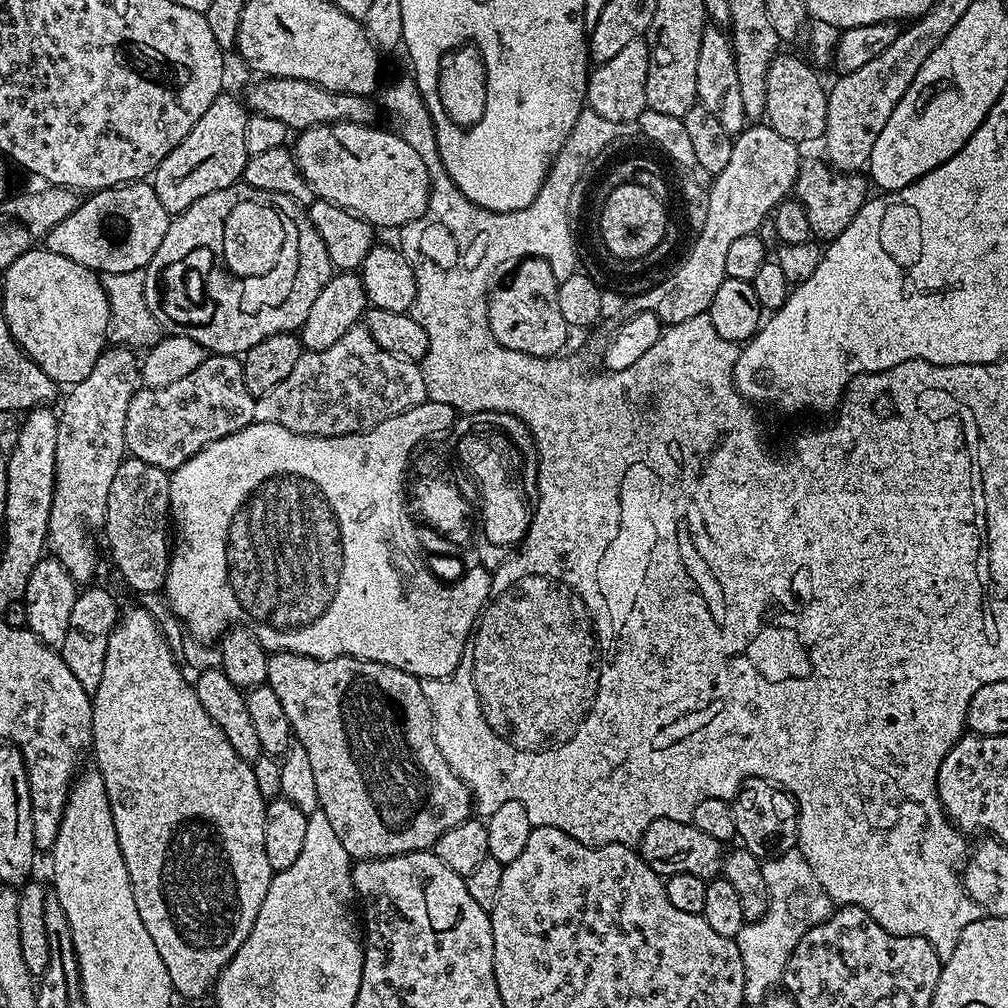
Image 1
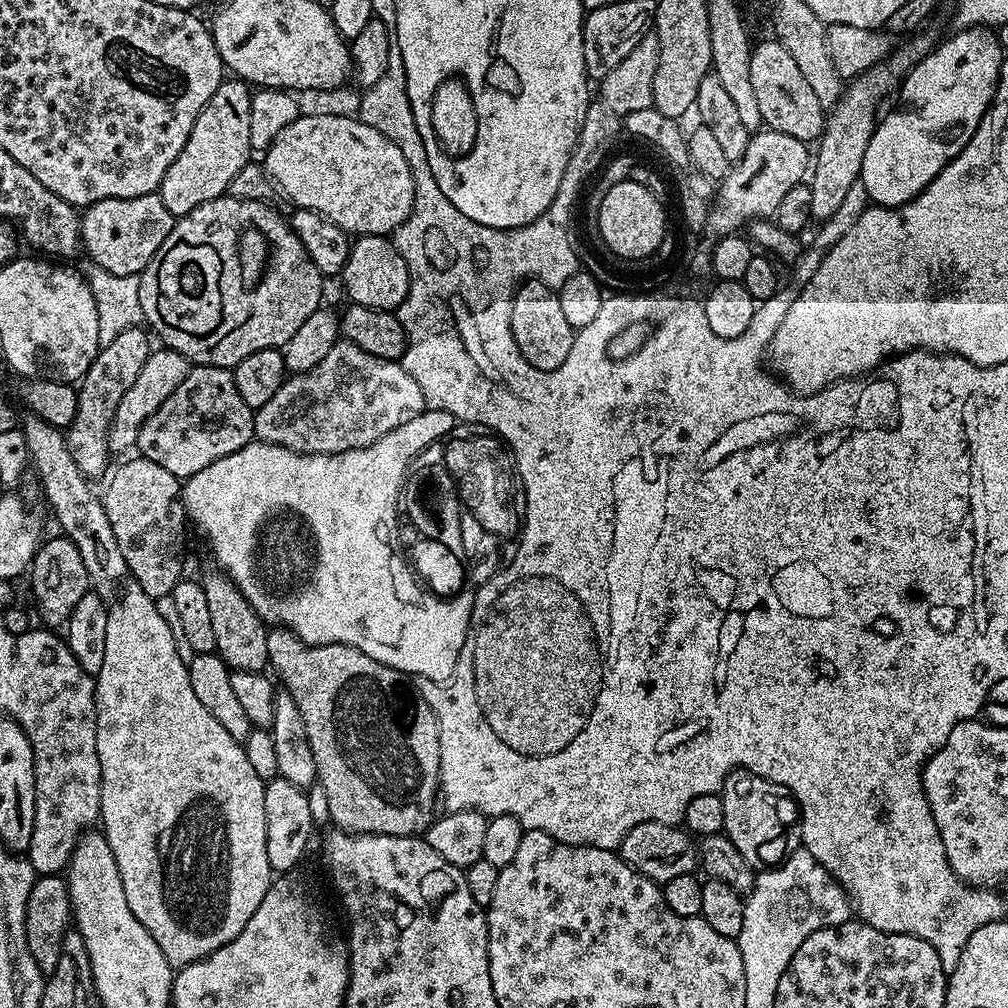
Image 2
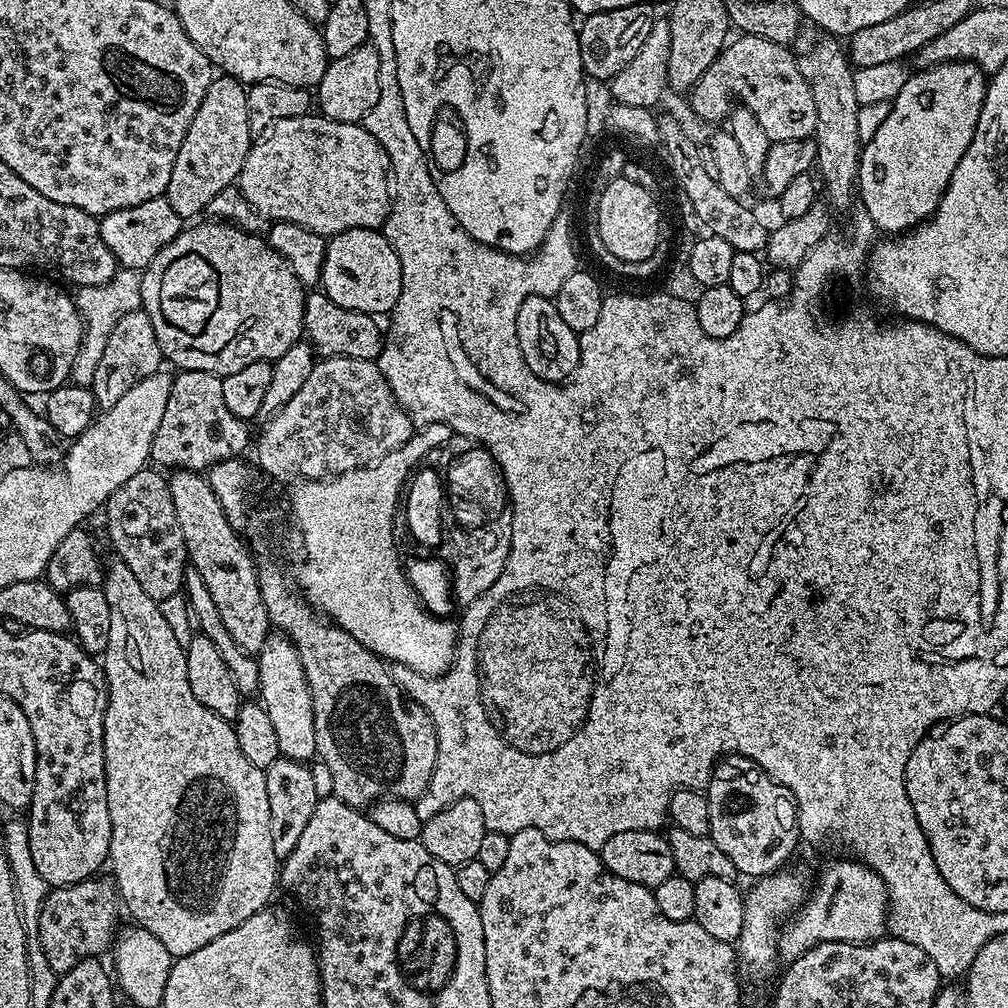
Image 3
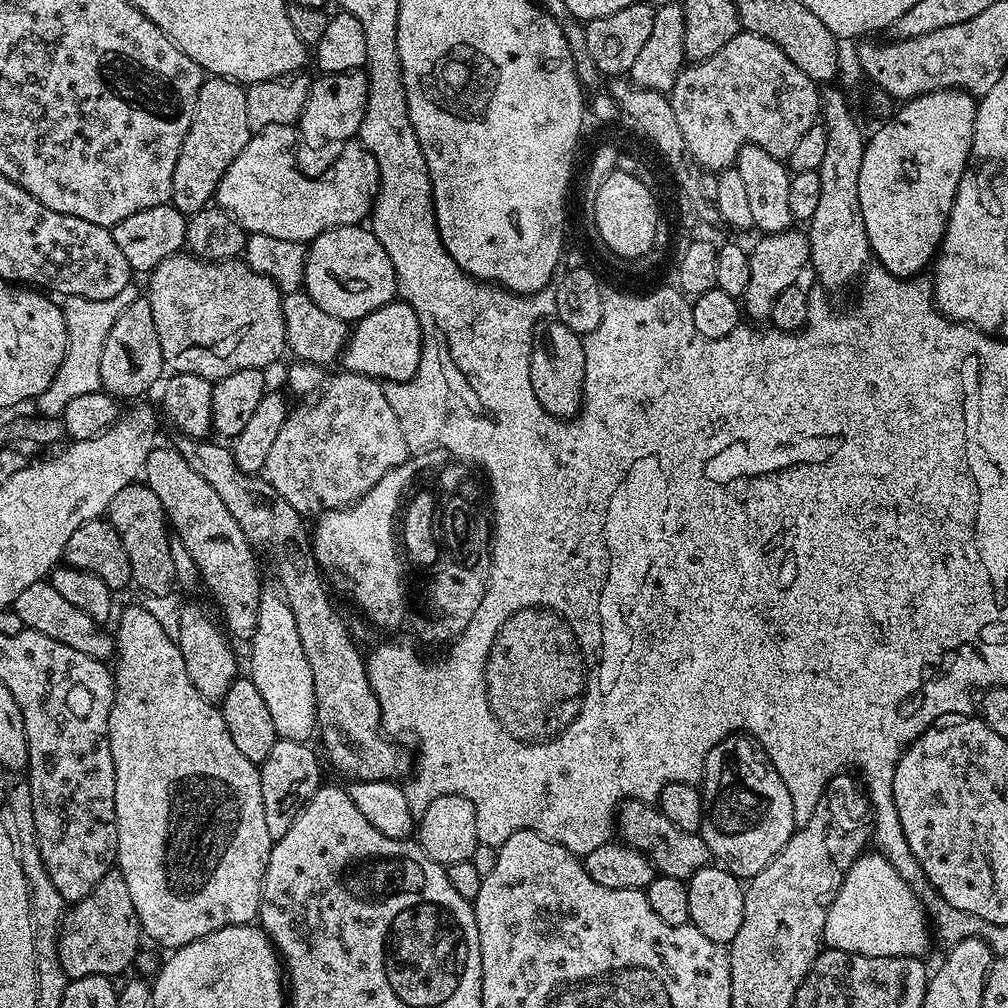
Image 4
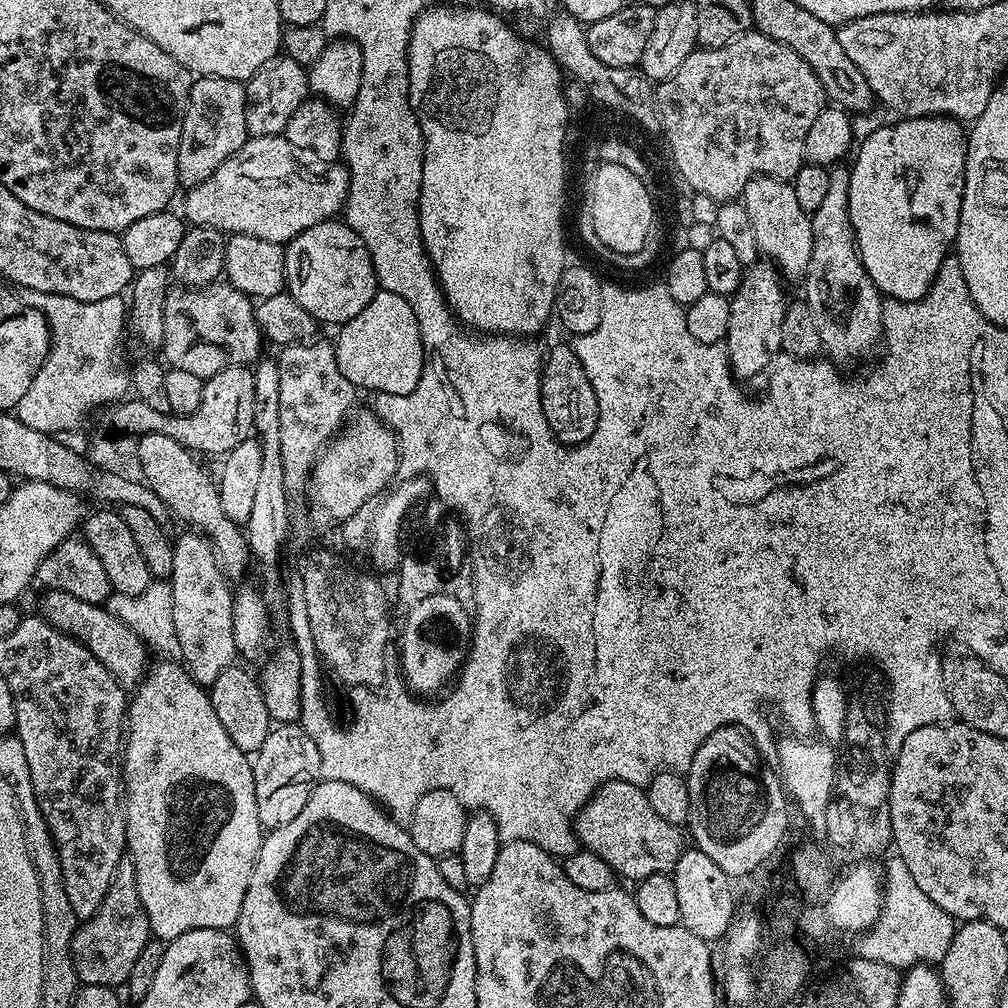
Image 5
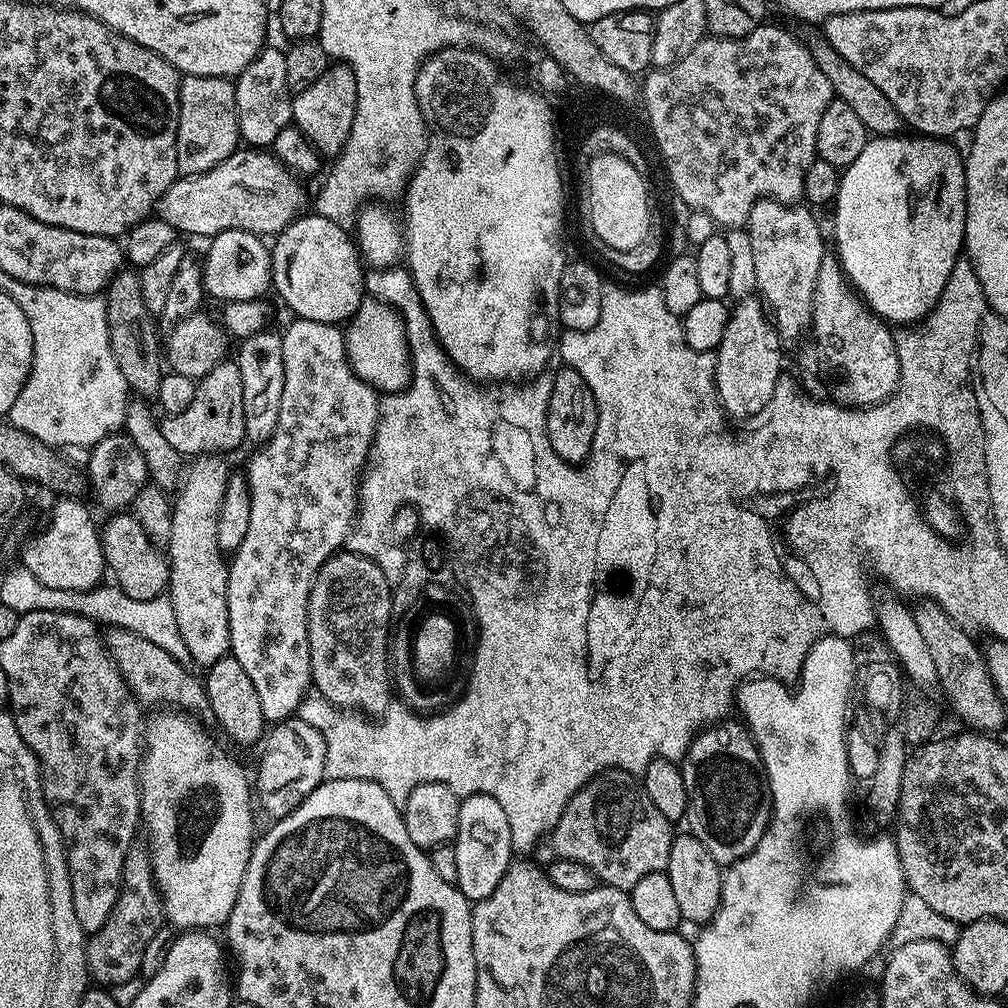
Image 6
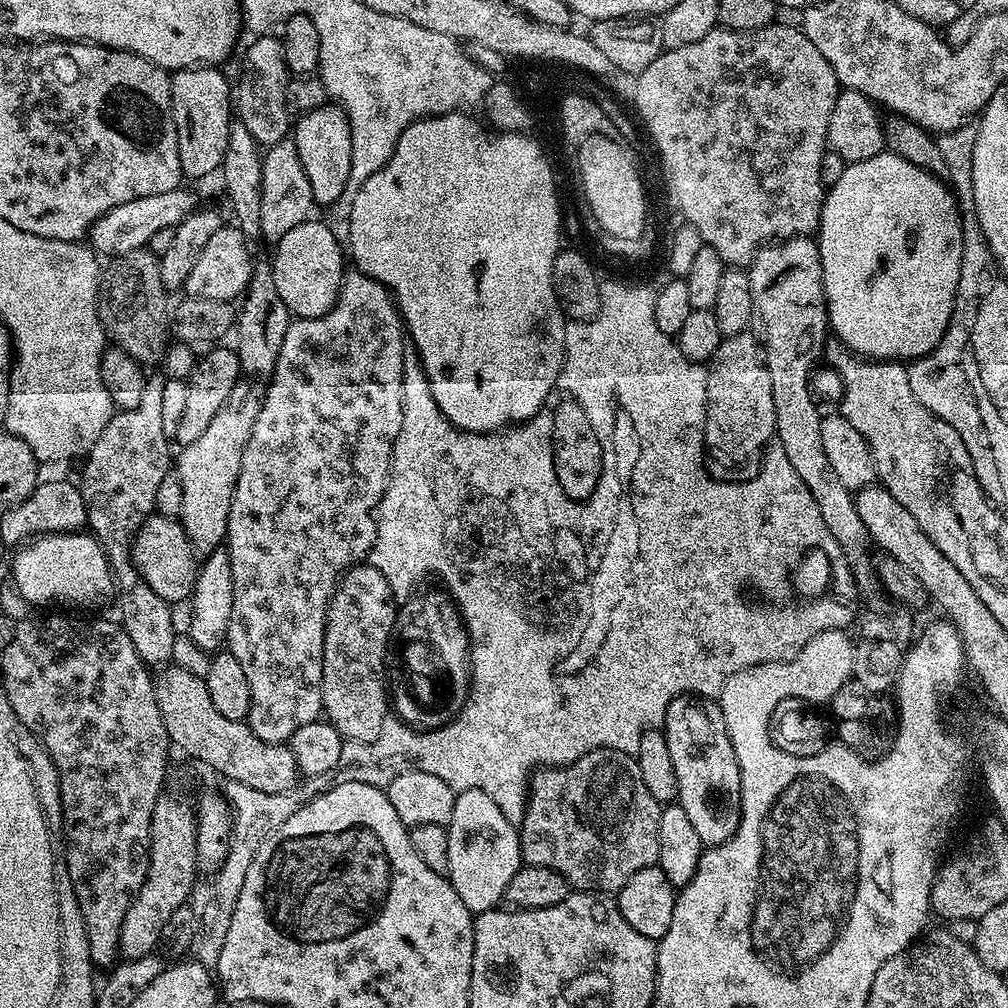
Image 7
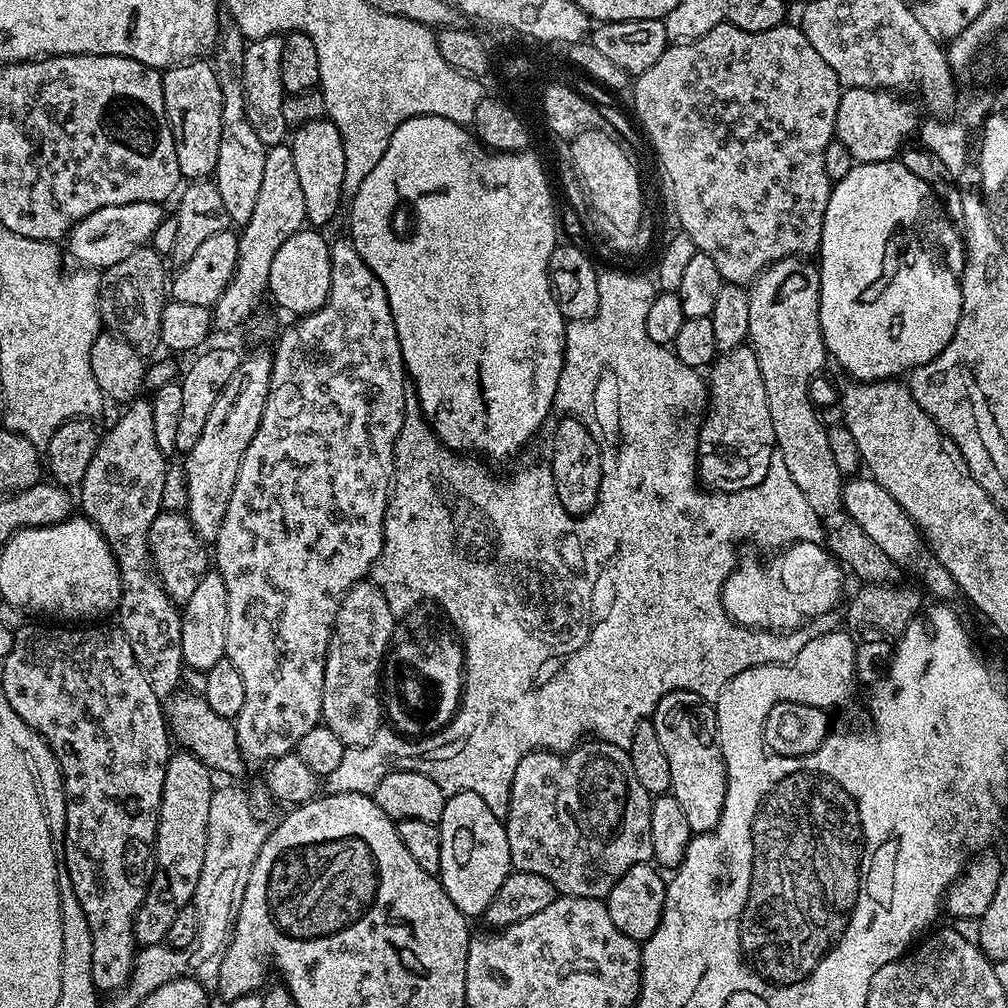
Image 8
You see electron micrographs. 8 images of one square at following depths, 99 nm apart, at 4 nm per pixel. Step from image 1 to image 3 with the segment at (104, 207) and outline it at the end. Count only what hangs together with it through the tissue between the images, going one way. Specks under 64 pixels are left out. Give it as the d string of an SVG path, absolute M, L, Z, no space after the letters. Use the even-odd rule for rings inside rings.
M164 196L138 206L126 206L126 210L114 210L99 217L102 242L114 254L120 268L143 270L155 256L182 230L182 218L174 214L174 206Z

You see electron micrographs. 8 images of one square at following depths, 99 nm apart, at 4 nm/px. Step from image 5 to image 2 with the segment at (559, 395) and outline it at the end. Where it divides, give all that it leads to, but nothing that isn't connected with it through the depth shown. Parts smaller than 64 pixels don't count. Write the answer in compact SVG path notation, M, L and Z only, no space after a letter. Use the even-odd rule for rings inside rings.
M528 280L516 289L512 300L512 337L518 342L518 350L530 366L543 372L558 370L570 354L574 330L562 315L562 302L557 289L547 288L541 280Z

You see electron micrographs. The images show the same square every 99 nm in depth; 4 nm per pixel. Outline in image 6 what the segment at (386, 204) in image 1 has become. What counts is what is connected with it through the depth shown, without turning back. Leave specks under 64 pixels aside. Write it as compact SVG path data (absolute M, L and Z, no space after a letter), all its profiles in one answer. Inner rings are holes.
M237 150L233 156L226 158L214 170L197 176L180 176L172 183L170 190L162 194L155 206L159 219L176 228L177 233L188 236L205 236L211 238L225 232L241 228L261 238L275 237L284 227L291 224L298 215L296 199L300 192L294 184L295 177L268 150Z

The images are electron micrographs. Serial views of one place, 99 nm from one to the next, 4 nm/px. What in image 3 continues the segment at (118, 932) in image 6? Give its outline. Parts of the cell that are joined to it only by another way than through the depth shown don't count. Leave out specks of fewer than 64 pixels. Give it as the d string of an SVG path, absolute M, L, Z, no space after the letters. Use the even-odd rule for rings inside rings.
M93 878L78 882L74 886L53 888L42 902L42 910L38 914L38 942L42 942L42 954L46 954L46 962L50 962L50 970L58 974L78 966L78 962L83 960L103 957L113 947L118 935L116 923L120 920L120 912L122 916L122 901L113 881L108 878L100 879Z

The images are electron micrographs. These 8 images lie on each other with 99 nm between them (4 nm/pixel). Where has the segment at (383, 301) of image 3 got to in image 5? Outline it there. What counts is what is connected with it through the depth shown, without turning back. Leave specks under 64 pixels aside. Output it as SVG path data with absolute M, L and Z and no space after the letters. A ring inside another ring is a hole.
M333 218L302 230L284 248L284 286L321 325L341 326L365 309L378 291L376 267L367 243L349 224Z

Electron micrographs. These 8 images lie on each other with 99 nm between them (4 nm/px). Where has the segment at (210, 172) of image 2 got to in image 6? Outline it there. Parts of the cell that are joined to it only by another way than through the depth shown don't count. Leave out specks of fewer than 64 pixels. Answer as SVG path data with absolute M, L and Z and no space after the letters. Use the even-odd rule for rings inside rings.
M184 76L180 81L176 170L180 176L197 176L214 170L241 147L236 117L236 86L223 76Z

